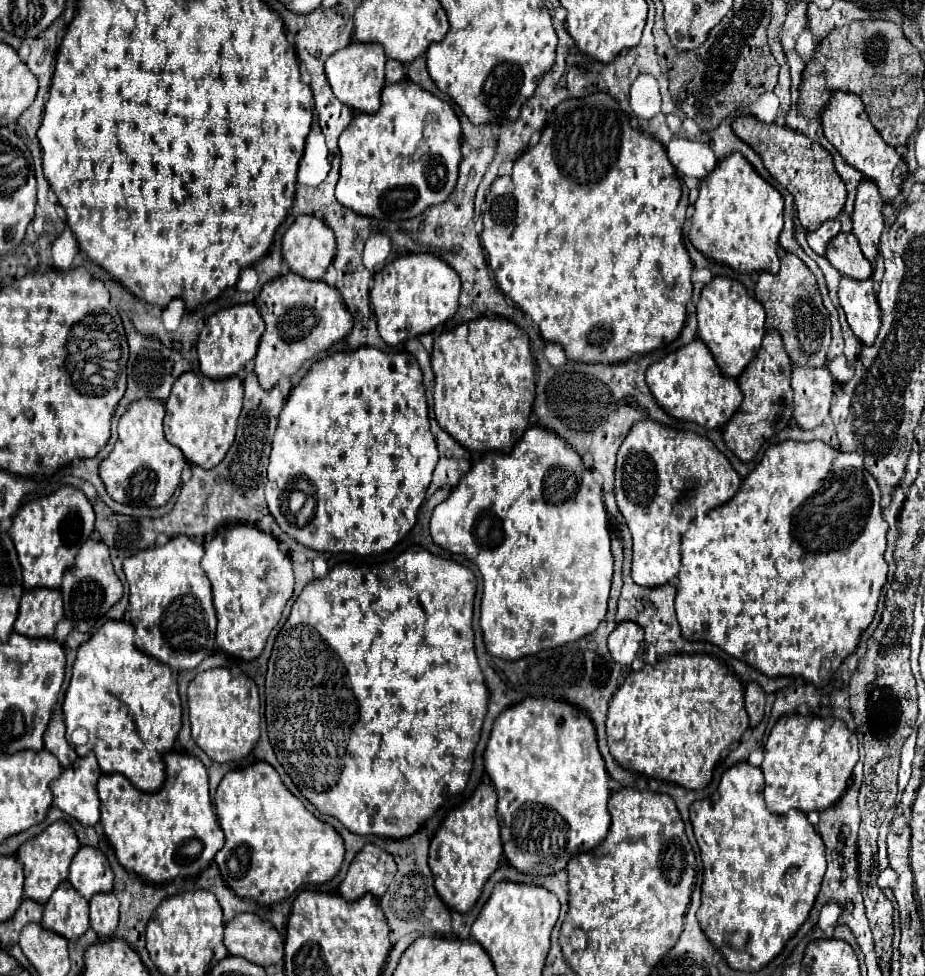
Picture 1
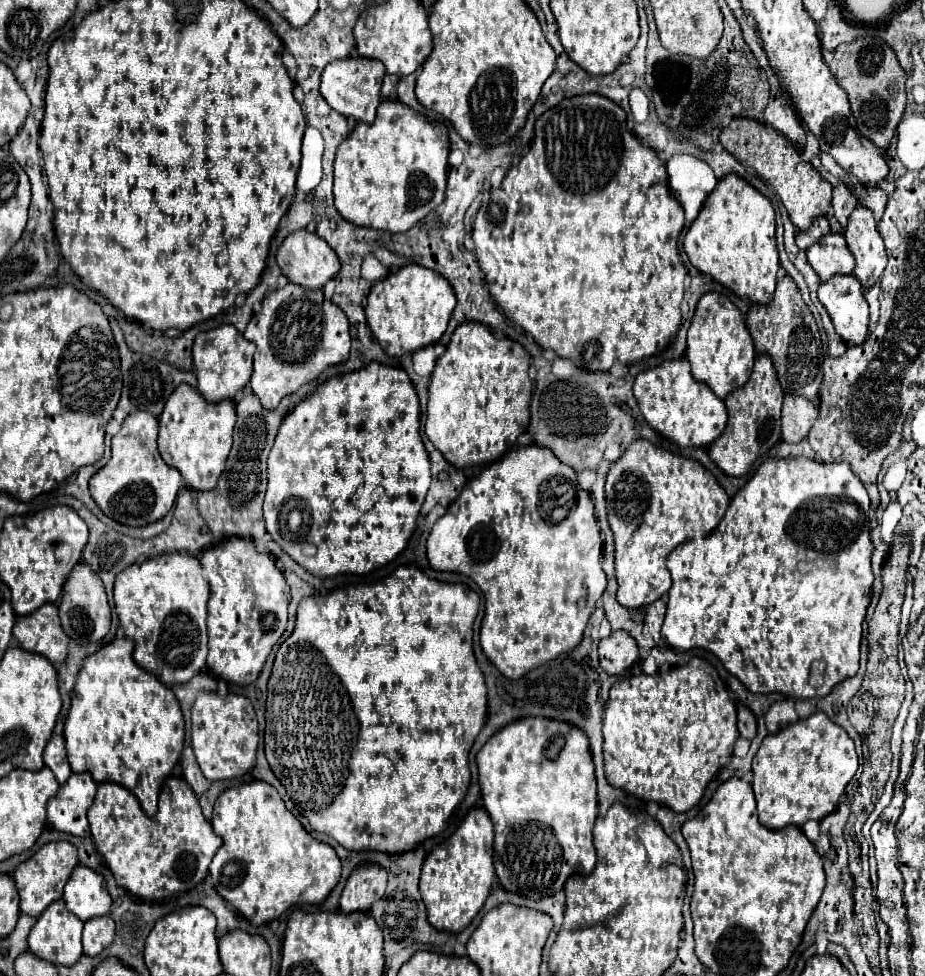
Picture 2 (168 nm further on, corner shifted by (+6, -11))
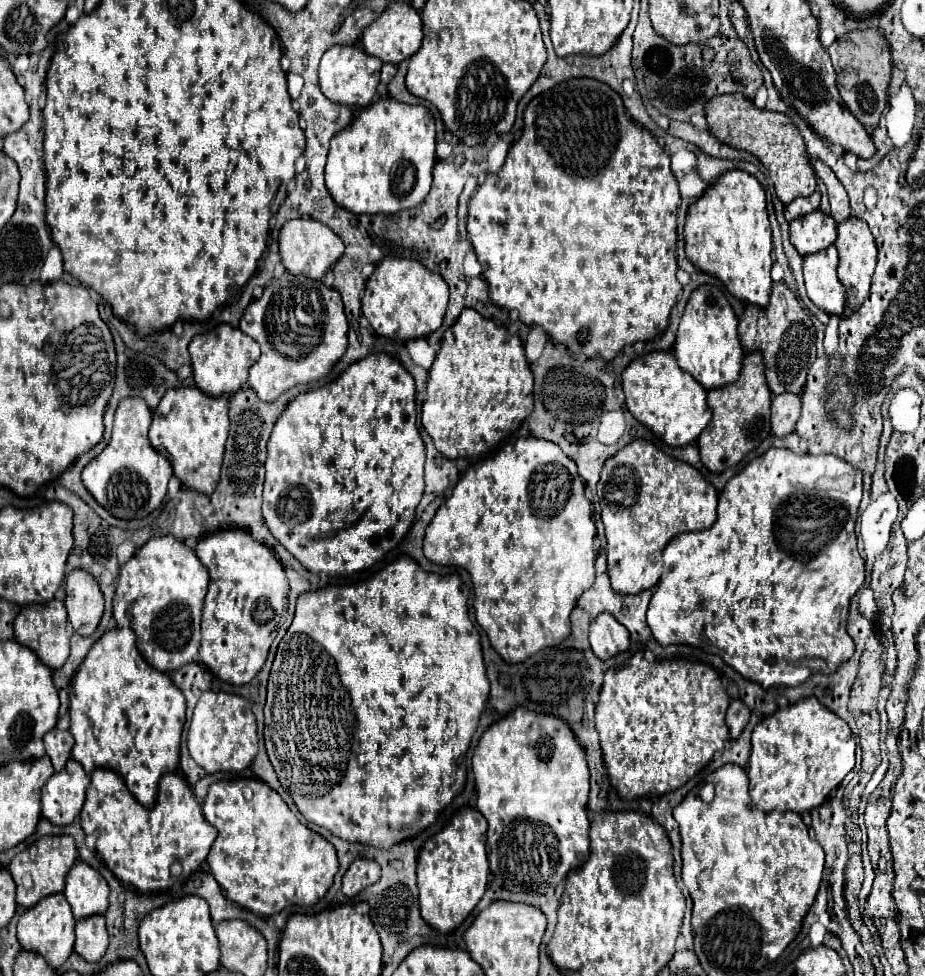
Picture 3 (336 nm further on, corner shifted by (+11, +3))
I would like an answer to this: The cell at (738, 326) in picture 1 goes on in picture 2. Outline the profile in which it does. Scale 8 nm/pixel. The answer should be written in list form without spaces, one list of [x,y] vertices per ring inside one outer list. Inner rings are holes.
[[[720,292],[704,294],[696,306],[696,314],[688,330],[686,360],[690,362],[692,376],[698,382],[708,384],[708,388],[712,388],[712,392],[718,398],[726,398],[732,390],[748,382],[754,358],[756,352],[754,352],[752,336],[746,328],[740,310],[730,302],[728,296]]]

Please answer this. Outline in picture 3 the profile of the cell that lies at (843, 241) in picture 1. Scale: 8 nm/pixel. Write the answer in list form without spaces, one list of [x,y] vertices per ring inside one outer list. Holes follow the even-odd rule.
[[[821,210],[811,212],[809,216],[801,216],[795,222],[791,222],[789,232],[791,232],[791,244],[797,248],[801,256],[829,248],[837,240],[835,220],[823,214]]]

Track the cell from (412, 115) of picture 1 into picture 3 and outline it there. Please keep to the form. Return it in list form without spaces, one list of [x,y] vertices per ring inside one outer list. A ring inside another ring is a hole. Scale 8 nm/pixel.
[[[379,98],[331,138],[325,184],[333,200],[353,214],[395,214],[425,200],[435,160],[433,114],[425,106]]]

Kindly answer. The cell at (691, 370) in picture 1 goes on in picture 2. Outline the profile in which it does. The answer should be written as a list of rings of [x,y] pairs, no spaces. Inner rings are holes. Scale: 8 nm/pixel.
[[[686,358],[668,360],[654,370],[640,372],[634,382],[634,396],[644,420],[680,448],[710,446],[726,428],[728,414],[724,402],[706,384],[694,380]]]

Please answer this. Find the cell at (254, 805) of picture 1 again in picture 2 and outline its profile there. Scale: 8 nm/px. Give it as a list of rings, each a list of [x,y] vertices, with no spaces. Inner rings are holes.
[[[250,782],[240,788],[226,790],[214,804],[212,828],[224,840],[210,864],[214,888],[256,926],[280,918],[292,904],[322,904],[340,880],[340,858],[334,848],[314,840],[300,820],[284,806],[276,788],[266,782]]]

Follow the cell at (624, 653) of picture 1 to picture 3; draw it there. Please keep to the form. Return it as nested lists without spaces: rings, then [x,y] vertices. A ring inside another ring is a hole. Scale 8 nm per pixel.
[[[601,614],[591,624],[591,650],[599,660],[609,660],[611,656],[625,652],[631,646],[631,636],[619,620],[609,614]]]

